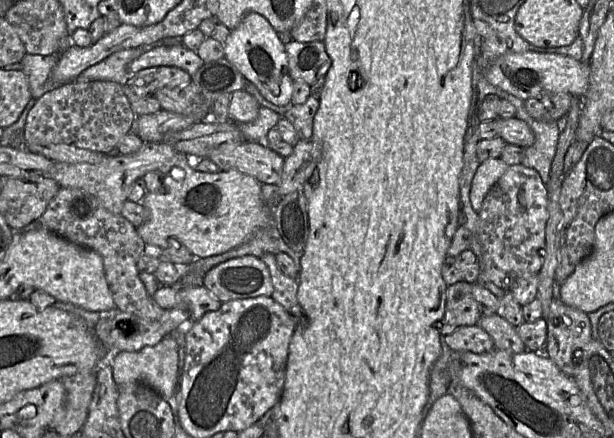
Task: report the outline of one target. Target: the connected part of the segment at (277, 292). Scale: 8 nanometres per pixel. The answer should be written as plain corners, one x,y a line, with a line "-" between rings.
266,253
261,257
261,260
267,265
273,283
271,297
295,317
297,324
303,315
302,308
297,300
298,278
285,275
279,269
274,254

